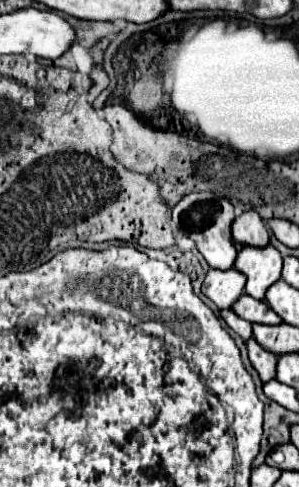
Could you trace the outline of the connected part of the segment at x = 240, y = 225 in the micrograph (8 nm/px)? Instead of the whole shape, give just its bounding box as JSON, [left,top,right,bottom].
[232,211,268,247]

